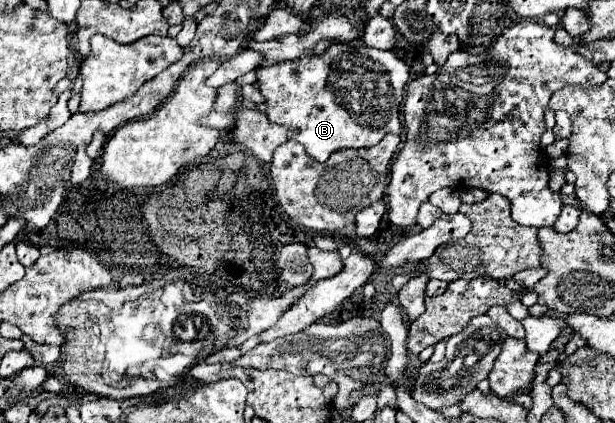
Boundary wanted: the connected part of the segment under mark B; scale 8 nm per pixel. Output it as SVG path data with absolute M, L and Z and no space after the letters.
M333 44L325 56L301 56L269 68L257 68L261 94L267 100L267 118L287 128L287 136L299 142L309 156L325 162L341 148L369 148L385 134L401 134L399 110L409 66L389 50L351 48Z

